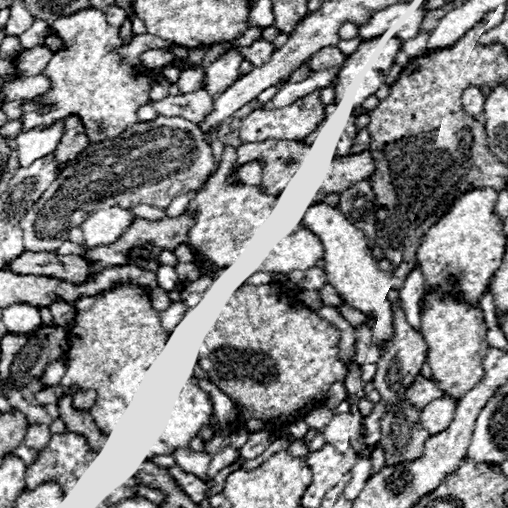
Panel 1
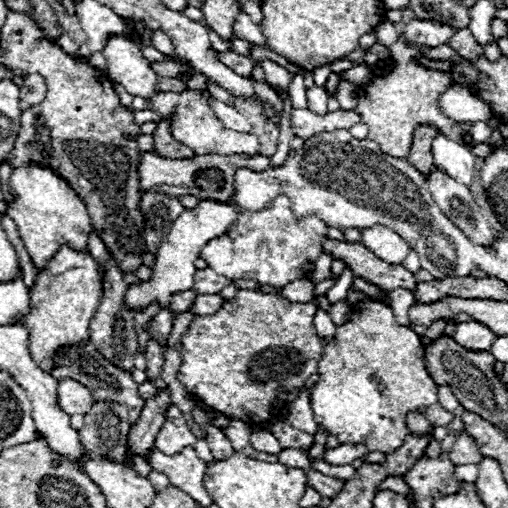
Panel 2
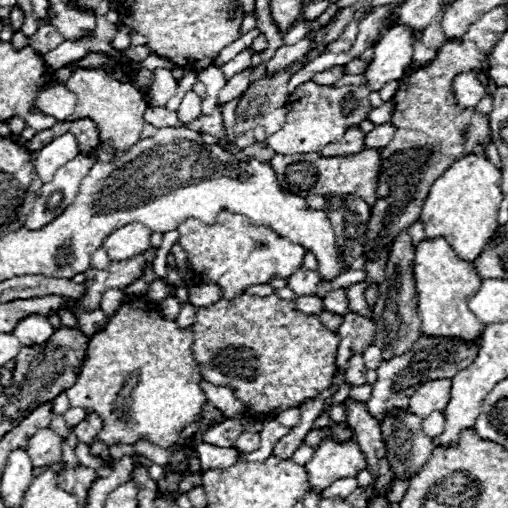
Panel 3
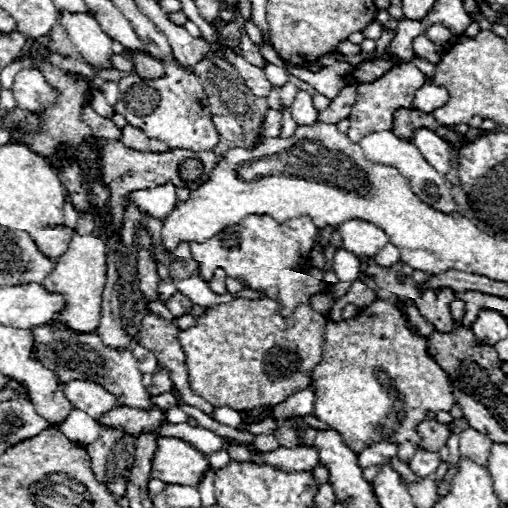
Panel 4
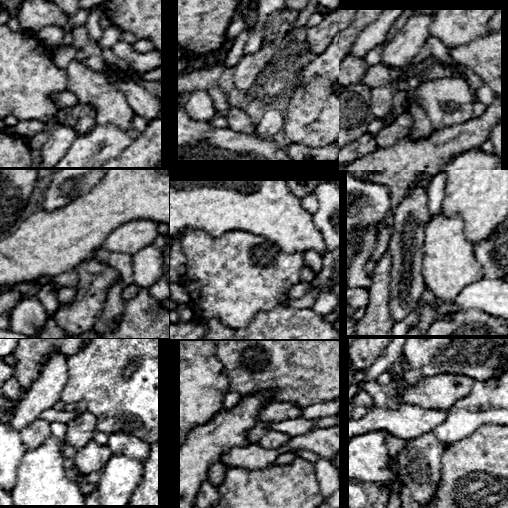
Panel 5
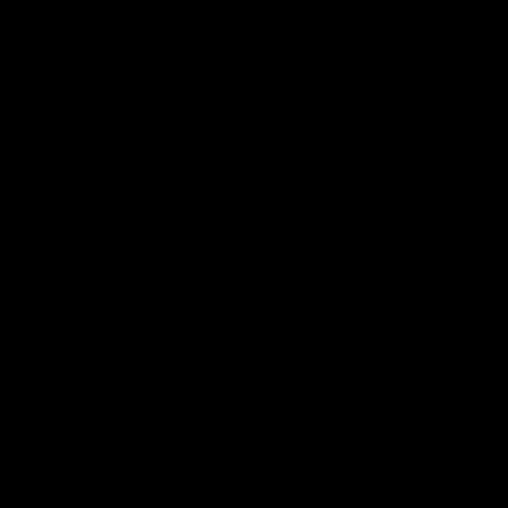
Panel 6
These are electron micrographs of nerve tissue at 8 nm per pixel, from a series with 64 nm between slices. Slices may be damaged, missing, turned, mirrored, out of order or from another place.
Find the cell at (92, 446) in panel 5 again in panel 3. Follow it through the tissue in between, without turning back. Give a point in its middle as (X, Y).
(85, 458)

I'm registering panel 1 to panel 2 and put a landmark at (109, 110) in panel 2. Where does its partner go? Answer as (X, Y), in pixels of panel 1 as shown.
(405, 101)

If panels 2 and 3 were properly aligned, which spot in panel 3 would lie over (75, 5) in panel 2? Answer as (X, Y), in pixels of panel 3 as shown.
(432, 5)

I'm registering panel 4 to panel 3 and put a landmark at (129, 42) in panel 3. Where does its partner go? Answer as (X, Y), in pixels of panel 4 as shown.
(364, 39)

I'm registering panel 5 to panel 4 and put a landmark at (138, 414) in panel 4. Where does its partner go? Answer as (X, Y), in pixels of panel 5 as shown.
(393, 411)

